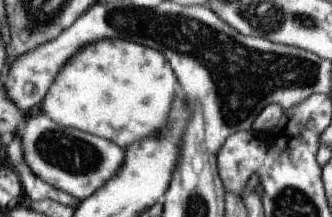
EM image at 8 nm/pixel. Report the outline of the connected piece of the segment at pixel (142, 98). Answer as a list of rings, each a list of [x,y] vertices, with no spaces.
[[[105,38],[82,46],[68,58],[53,77],[37,111],[46,114],[56,125],[107,139],[125,150],[133,141],[152,137],[166,125],[171,101],[180,94],[173,76],[170,64],[158,50],[139,42]]]

